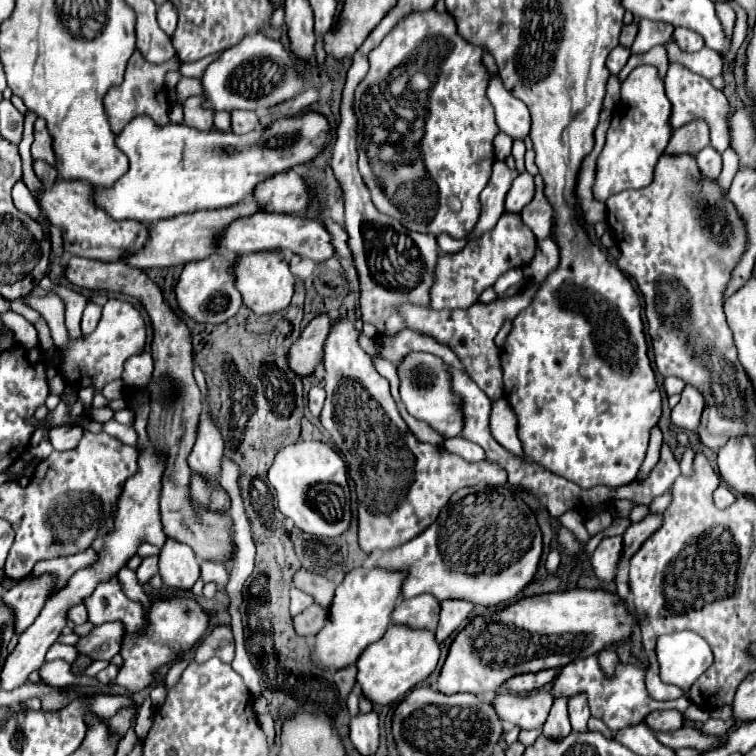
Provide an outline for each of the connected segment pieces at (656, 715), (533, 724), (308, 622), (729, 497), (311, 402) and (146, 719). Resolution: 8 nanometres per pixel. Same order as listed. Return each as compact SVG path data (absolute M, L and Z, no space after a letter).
M653 711L647 715L645 725L649 725L651 729L657 731L671 731L671 729L679 729L683 725L683 713L681 711Z
M545 689L535 691L529 697L511 695L511 693L505 695L491 693L491 695L481 695L481 699L487 699L487 703L495 707L499 719L511 721L521 729L541 729L553 703L551 693Z
M311 605L307 611L303 611L301 615L293 617L293 625L295 625L295 633L299 637L309 637L309 635L317 635L323 625L327 621L327 609L319 607L319 605Z
M721 483L717 487L717 491L713 493L713 499L715 499L715 505L723 509L723 507L729 507L735 501L735 493L731 491L731 487L727 487L727 483Z
M319 385L313 387L309 391L308 394L308 407L310 409L310 412L315 415L315 417L318 417L322 411L324 401L326 398L326 393L323 389L323 387L320 387Z
M147 694L142 705L139 707L135 732L140 739L145 739L148 735L150 728L153 725L153 711L151 709L152 703L150 696Z

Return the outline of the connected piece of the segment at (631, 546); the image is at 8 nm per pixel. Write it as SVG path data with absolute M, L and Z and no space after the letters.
M647 515L643 521L631 525L625 533L623 533L623 559L631 559L633 553L641 547L641 543L653 535L655 529L659 529L661 525L661 515Z

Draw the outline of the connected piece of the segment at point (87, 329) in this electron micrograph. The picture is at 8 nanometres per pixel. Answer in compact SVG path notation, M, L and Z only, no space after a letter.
M87 303L85 311L83 311L83 319L81 319L83 335L89 335L97 327L99 319L101 319L101 307L95 305L95 303Z

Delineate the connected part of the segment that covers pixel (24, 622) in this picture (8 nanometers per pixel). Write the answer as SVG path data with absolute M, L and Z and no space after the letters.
M51 575L25 577L3 595L3 603L11 609L15 619L15 635L21 635L43 609L45 599L51 595L55 579Z

